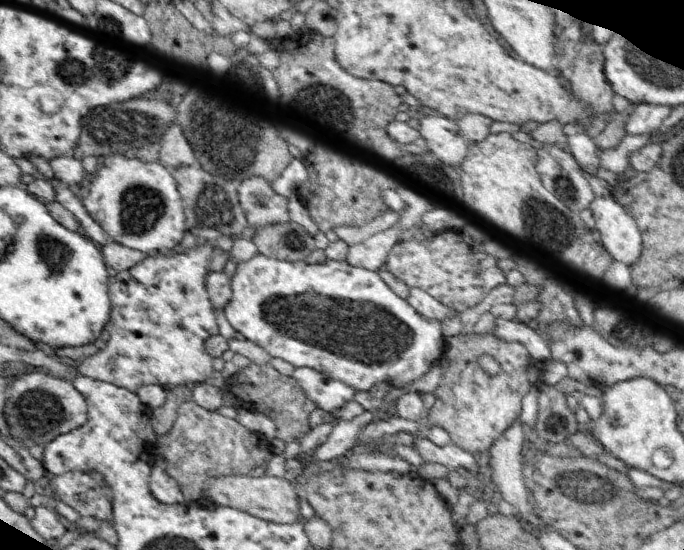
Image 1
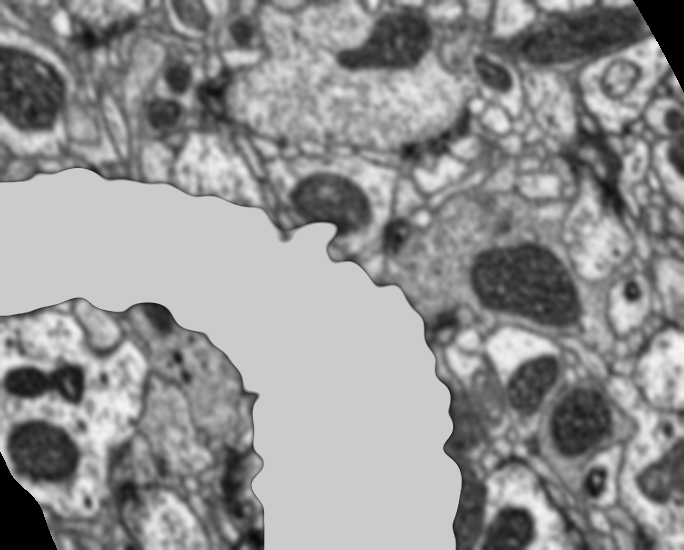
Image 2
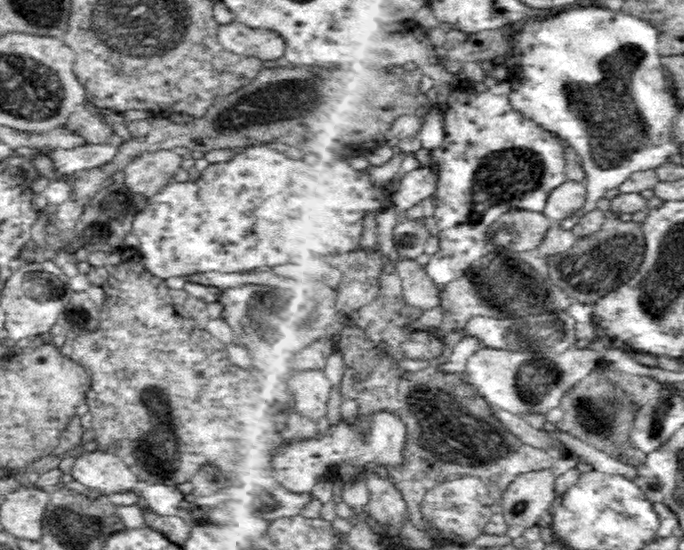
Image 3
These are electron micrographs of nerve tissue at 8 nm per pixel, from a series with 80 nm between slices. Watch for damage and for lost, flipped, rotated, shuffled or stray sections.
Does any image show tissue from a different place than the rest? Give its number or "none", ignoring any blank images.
none

